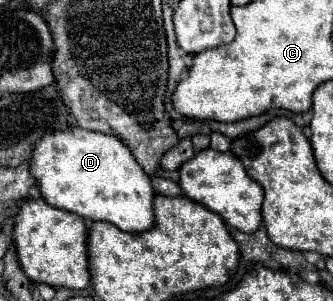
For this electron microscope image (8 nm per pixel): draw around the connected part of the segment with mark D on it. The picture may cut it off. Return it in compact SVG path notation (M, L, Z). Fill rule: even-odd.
M80 126L48 132L32 150L30 174L50 206L74 212L86 220L112 222L128 232L144 232L154 224L150 176L116 136L90 132Z

